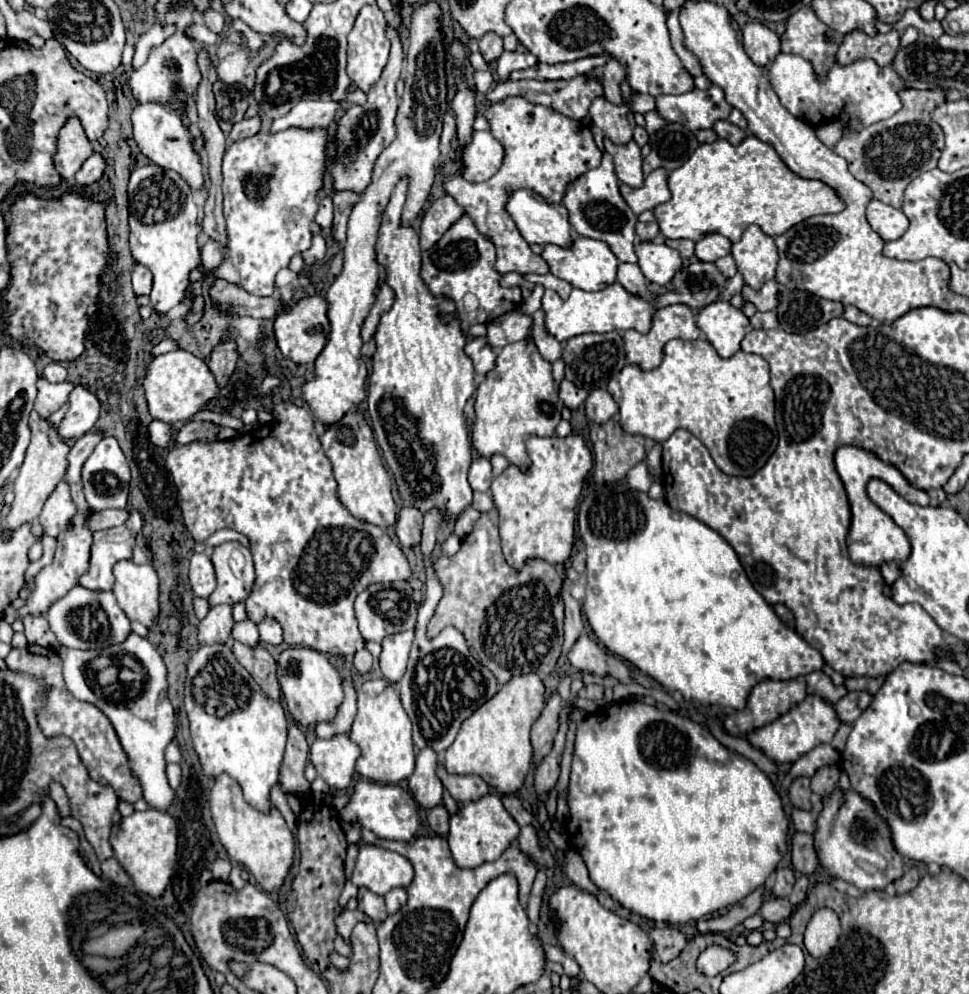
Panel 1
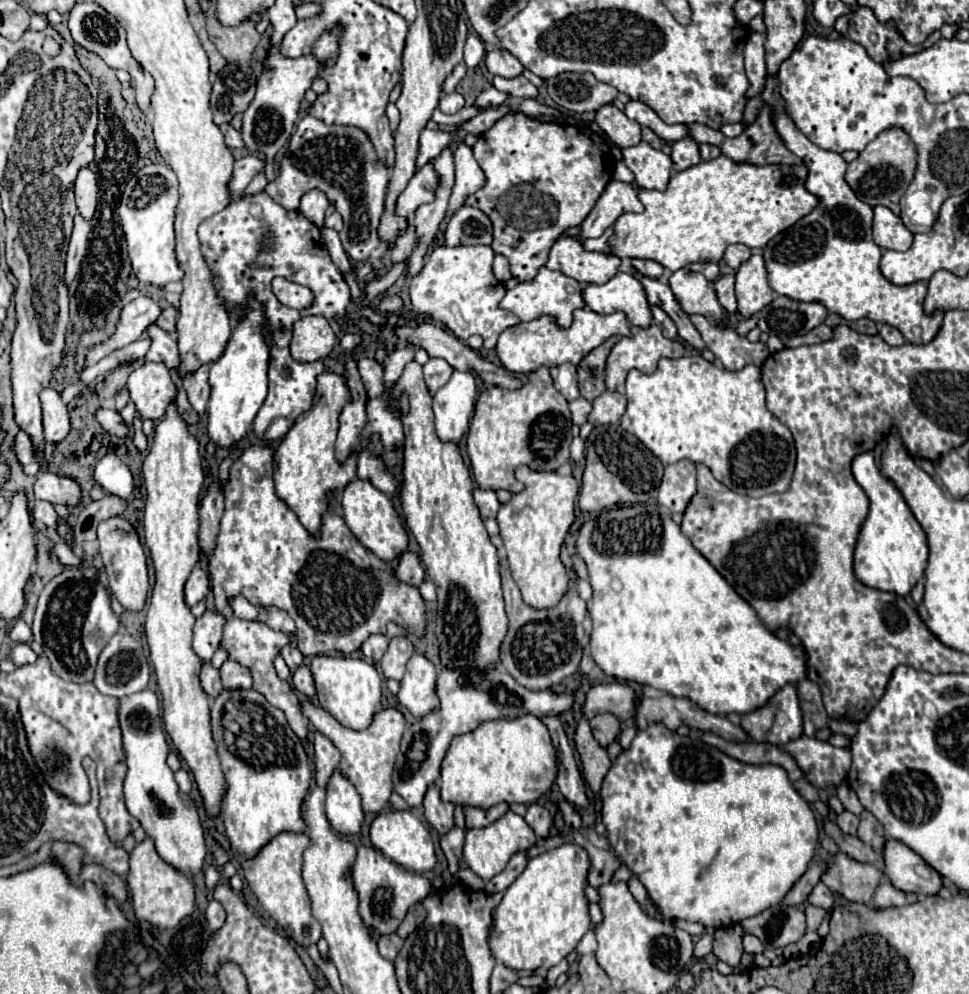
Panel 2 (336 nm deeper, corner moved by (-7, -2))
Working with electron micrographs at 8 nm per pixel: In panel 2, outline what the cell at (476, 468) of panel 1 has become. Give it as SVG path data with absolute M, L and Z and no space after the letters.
M476 487L472 491L474 495L474 503L478 505L480 509L480 515L486 519L486 517L496 517L498 513L498 507L500 507L500 501L496 499L496 493L492 489L480 489Z

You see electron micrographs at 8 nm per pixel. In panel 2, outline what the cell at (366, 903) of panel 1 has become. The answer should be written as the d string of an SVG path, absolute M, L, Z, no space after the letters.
M388 933L388 935L382 935L378 939L378 949L380 949L380 955L388 961L394 961L394 957L398 955L398 951L402 949L404 941L396 935L396 933Z

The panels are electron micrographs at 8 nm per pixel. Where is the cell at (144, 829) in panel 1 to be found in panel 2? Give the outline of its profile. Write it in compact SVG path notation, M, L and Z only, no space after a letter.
M146 837L130 853L128 887L132 893L132 907L140 921L148 921L156 927L176 927L194 909L194 883L190 877L168 865L154 849L154 841Z

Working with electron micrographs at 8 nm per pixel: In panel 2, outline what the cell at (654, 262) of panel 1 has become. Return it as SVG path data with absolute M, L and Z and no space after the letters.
M682 267L670 275L668 283L670 283L670 289L672 289L676 301L688 315L702 313L704 317L722 321L724 309L716 299L712 283L702 273Z

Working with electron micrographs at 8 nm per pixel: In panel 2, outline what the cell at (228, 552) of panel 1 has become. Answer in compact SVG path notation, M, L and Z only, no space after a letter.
M206 609L202 617L196 619L194 627L194 651L202 661L212 659L214 651L220 647L226 619L216 609Z

